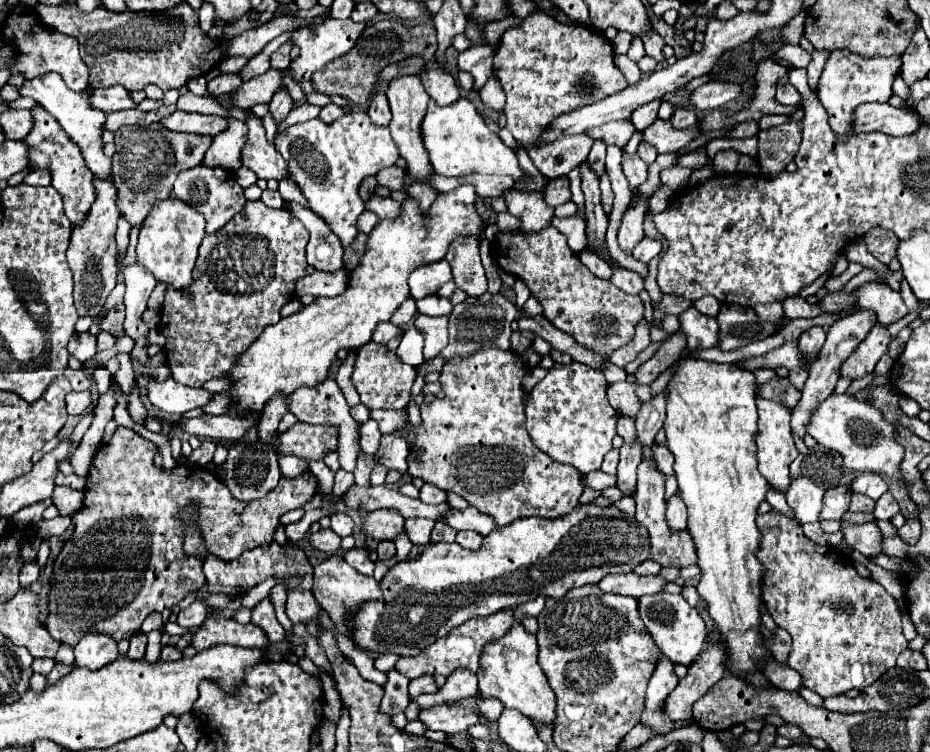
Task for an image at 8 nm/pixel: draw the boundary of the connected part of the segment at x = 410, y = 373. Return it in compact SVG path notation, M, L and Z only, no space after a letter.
M367 342L357 352L355 372L353 372L353 384L361 396L361 404L365 404L369 410L375 408L387 408L387 410L399 410L405 408L411 400L413 382L417 378L417 372L413 366L403 364L395 352L391 352L385 344L379 342Z

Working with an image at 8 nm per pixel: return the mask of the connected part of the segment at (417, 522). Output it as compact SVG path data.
M407 518L405 520L405 532L409 534L409 540L413 542L413 546L429 544L433 526L435 526L435 522L427 520L427 518Z

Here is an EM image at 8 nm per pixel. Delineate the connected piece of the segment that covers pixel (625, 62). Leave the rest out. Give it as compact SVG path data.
M626 54L616 55L615 65L625 76L628 85L634 85L641 80L641 71L637 63L629 60Z

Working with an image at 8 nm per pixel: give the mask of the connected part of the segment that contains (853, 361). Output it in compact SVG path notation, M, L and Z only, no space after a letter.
M875 324L867 338L859 344L859 348L843 362L841 376L849 376L853 380L869 374L875 370L875 364L881 360L883 354L887 354L887 346L891 342L889 328L883 324Z

